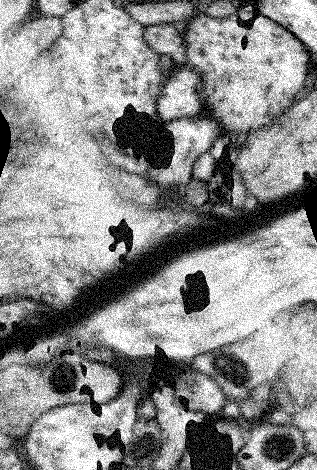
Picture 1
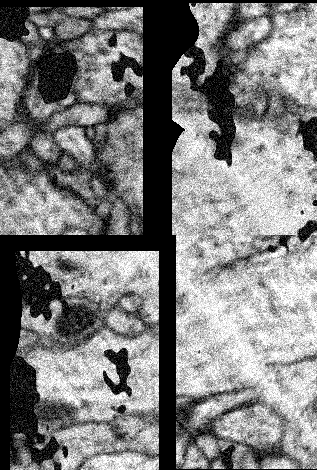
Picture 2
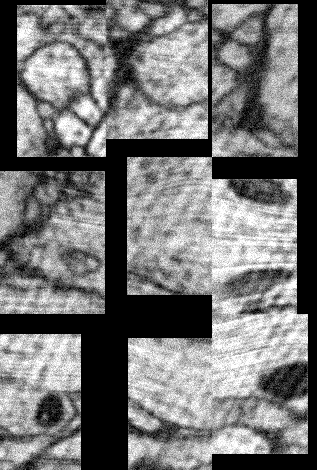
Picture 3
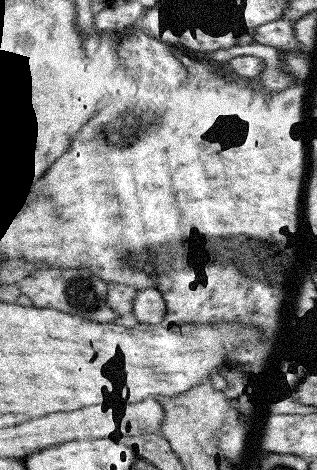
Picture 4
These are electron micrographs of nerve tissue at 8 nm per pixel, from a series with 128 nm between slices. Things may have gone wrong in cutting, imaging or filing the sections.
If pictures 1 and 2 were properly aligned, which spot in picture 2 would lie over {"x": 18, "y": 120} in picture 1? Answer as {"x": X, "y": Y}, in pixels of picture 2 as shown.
{"x": 195, "y": 106}

